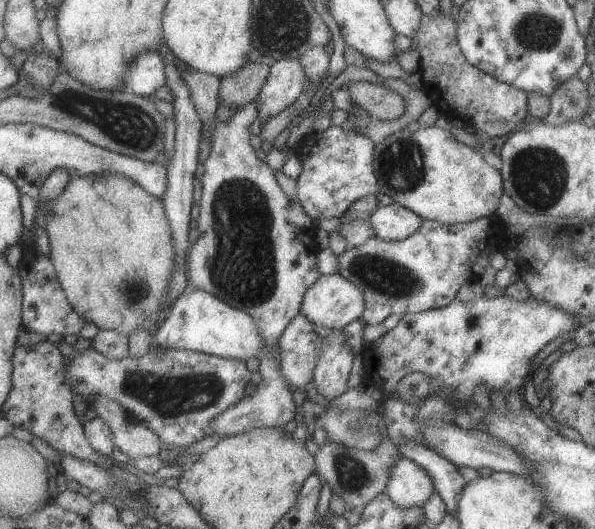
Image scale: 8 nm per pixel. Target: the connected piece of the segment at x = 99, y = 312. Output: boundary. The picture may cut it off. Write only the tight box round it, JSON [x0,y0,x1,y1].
[45,174,175,337]

